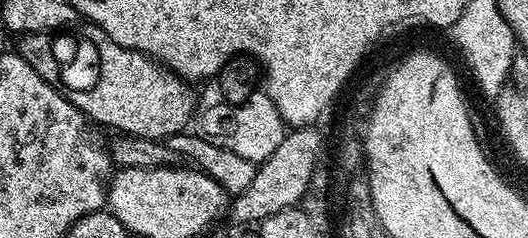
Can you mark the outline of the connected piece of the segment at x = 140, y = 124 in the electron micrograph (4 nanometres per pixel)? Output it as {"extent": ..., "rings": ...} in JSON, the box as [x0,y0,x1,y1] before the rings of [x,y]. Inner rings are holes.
{"extent":[59,24,196,141],"rings":[[[85,24],[81,38],[92,44],[98,55],[98,75],[90,87],[70,87],[60,70],[59,87],[76,108],[96,122],[125,135],[162,141],[181,134],[196,111],[191,87],[175,72],[162,68],[147,55],[118,45],[96,24]]]}

